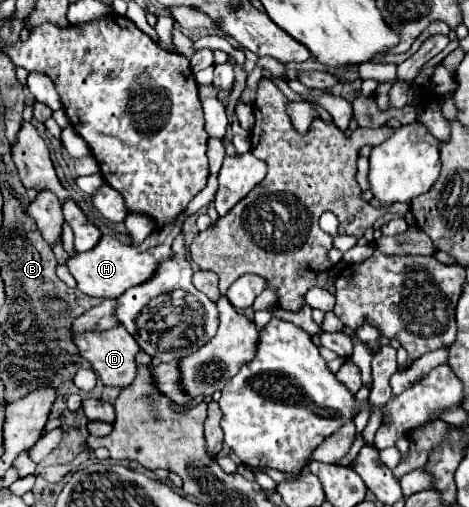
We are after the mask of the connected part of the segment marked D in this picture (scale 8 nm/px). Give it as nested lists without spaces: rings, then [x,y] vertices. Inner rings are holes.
[[[121,325],[113,327],[105,333],[83,333],[81,337],[73,337],[73,339],[75,339],[75,345],[79,347],[79,353],[91,363],[93,371],[101,377],[103,385],[125,389],[127,385],[131,385],[135,381],[135,375],[137,375],[135,355],[141,351],[141,347],[129,335],[129,331],[125,331]]]

